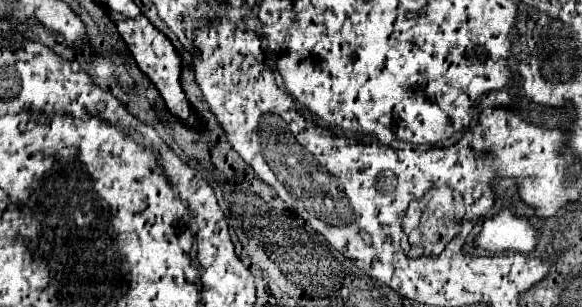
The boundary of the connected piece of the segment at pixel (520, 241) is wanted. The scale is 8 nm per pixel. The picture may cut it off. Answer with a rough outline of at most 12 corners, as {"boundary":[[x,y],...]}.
{"boundary":[[503,208],[487,218],[477,246],[531,254],[537,230]]}

